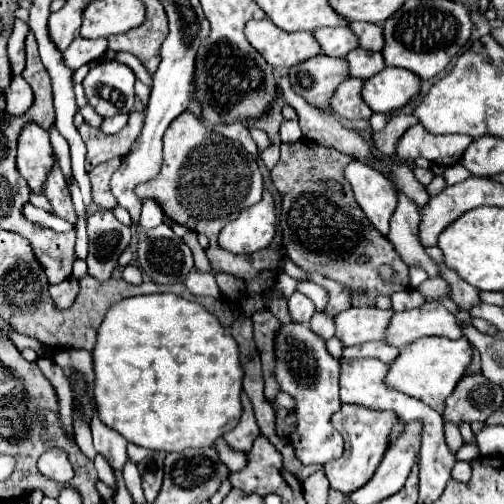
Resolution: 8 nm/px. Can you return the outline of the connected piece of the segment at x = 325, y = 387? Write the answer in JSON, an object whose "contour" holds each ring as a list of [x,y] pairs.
{"contour":[[[292,322],[280,328],[276,336],[276,378],[282,392],[298,400],[298,428],[290,435],[290,444],[304,464],[326,464],[342,456],[342,436],[330,424],[330,416],[342,406],[338,398],[338,374],[340,362],[328,354],[324,340],[308,324]]]}

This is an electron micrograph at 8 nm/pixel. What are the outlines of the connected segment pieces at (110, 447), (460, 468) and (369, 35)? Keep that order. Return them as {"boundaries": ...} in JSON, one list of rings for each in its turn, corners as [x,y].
{"boundaries":[[[[94,412],[94,422],[90,422],[90,428],[92,428],[96,452],[108,460],[112,470],[122,470],[128,460],[126,440],[118,432],[110,430],[108,426],[102,426],[102,422],[98,422],[96,412]]],[[[456,462],[452,468],[452,478],[458,482],[468,482],[470,474],[472,474],[472,470],[470,470],[468,462]]],[[[350,22],[350,30],[358,36],[358,42],[362,48],[378,52],[382,50],[382,28],[376,24],[366,24],[366,22]]]]}

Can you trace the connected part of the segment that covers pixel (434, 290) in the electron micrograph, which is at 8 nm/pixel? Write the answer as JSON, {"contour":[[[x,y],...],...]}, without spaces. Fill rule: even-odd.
{"contour":[[[438,276],[438,278],[428,278],[426,282],[422,282],[418,288],[416,288],[426,300],[444,300],[444,296],[450,292],[450,286],[448,282]]]}

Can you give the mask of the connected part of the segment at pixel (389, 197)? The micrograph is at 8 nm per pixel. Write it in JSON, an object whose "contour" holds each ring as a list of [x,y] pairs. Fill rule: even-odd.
{"contour":[[[352,160],[344,166],[344,178],[350,182],[354,196],[368,220],[386,236],[390,216],[398,202],[392,182],[384,178],[378,170],[358,160]]]}

